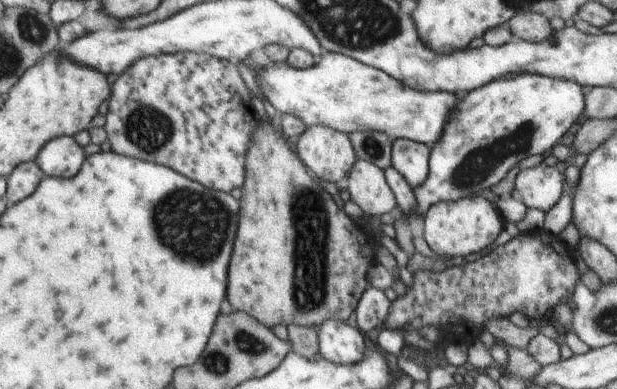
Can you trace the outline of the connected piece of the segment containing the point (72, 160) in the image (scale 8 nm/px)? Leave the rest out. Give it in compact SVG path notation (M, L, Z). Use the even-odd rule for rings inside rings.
M63 135L45 143L35 162L47 177L73 178L85 160L85 151L73 137Z

